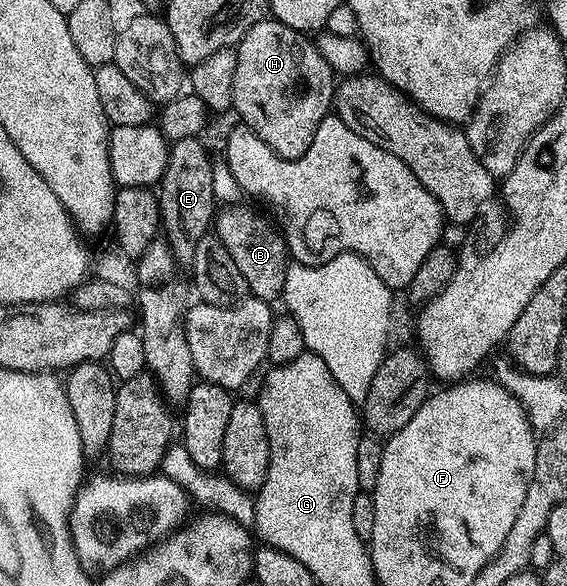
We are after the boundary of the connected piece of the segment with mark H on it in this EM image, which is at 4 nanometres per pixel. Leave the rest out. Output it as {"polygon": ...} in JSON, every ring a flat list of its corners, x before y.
{"polygon":[[276,20,256,22,237,43,237,63,235,64,235,88,233,89,233,110,240,121,267,148,271,148,281,158,298,158,311,148,315,128,331,113,335,102,335,71,329,67,327,60,319,52,316,41,302,31,291,28]]}

